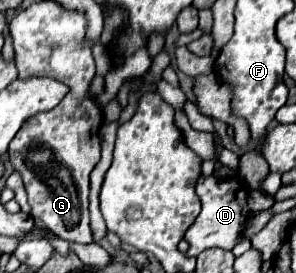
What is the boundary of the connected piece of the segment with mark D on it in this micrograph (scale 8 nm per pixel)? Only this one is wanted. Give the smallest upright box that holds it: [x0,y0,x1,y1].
[186,178,248,256]

